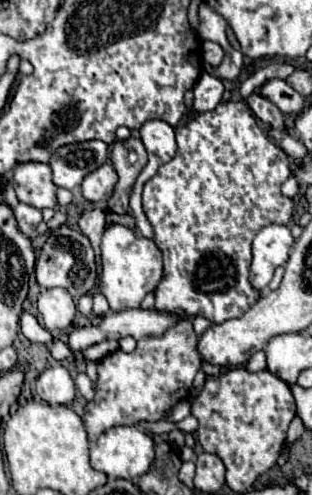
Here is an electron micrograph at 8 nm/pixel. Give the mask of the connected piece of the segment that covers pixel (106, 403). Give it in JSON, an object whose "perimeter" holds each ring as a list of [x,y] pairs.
{"perimeter":[[[181,321],[163,337],[147,337],[137,341],[133,353],[117,349],[97,363],[97,389],[95,399],[85,407],[83,423],[87,437],[93,443],[103,431],[115,425],[137,425],[141,421],[161,421],[193,387],[195,373],[201,367],[197,351],[199,337],[191,321]]]}

